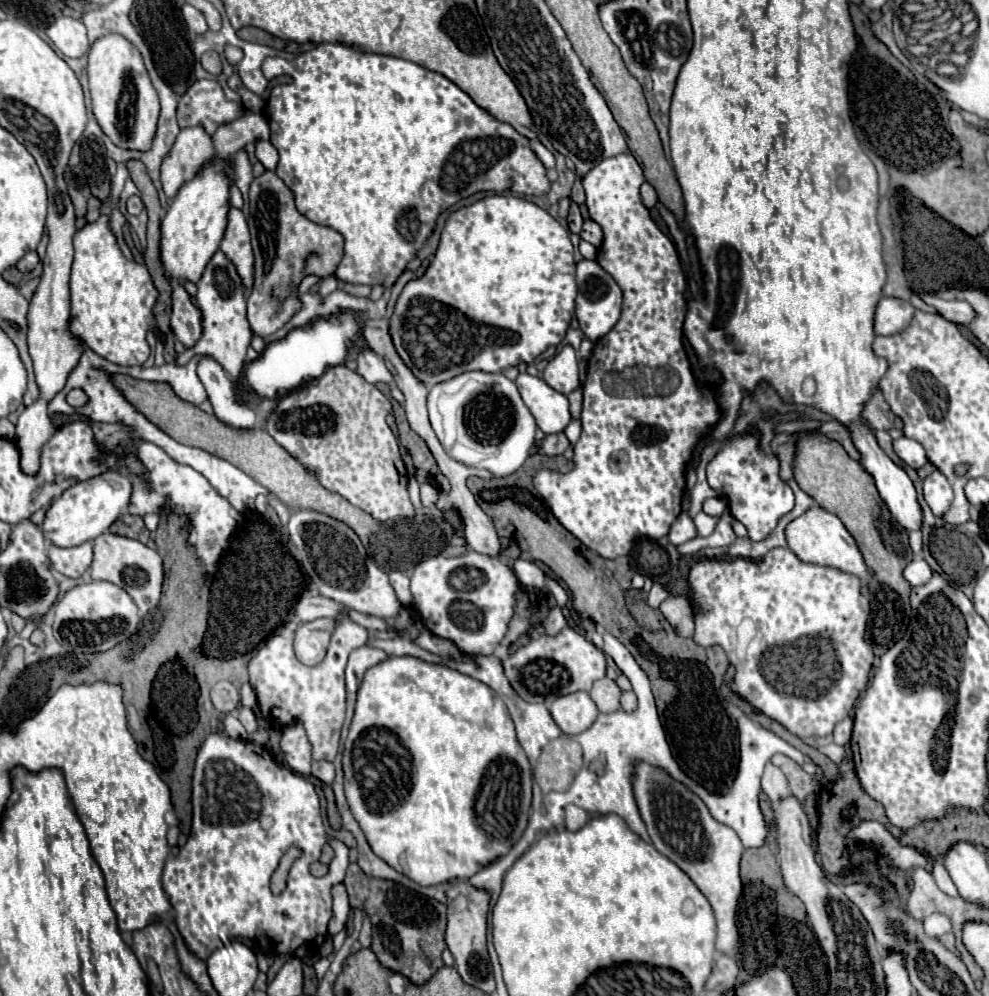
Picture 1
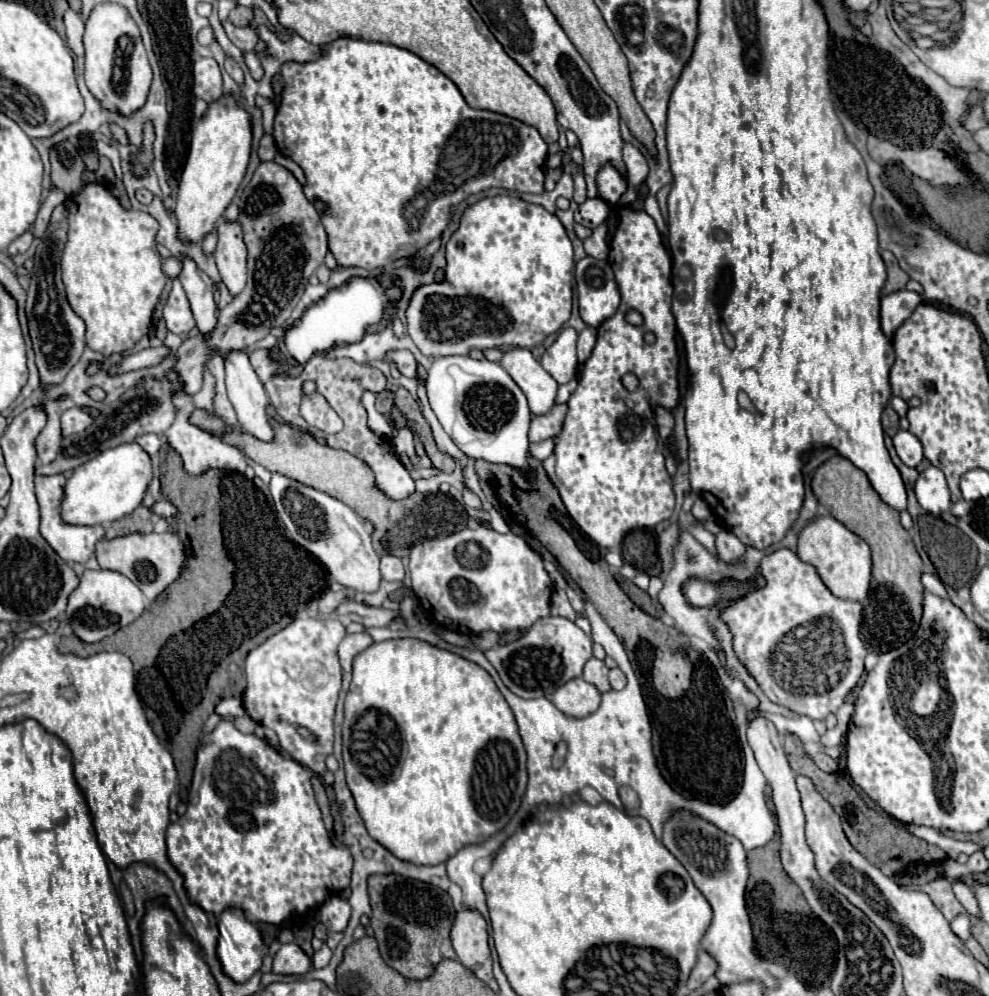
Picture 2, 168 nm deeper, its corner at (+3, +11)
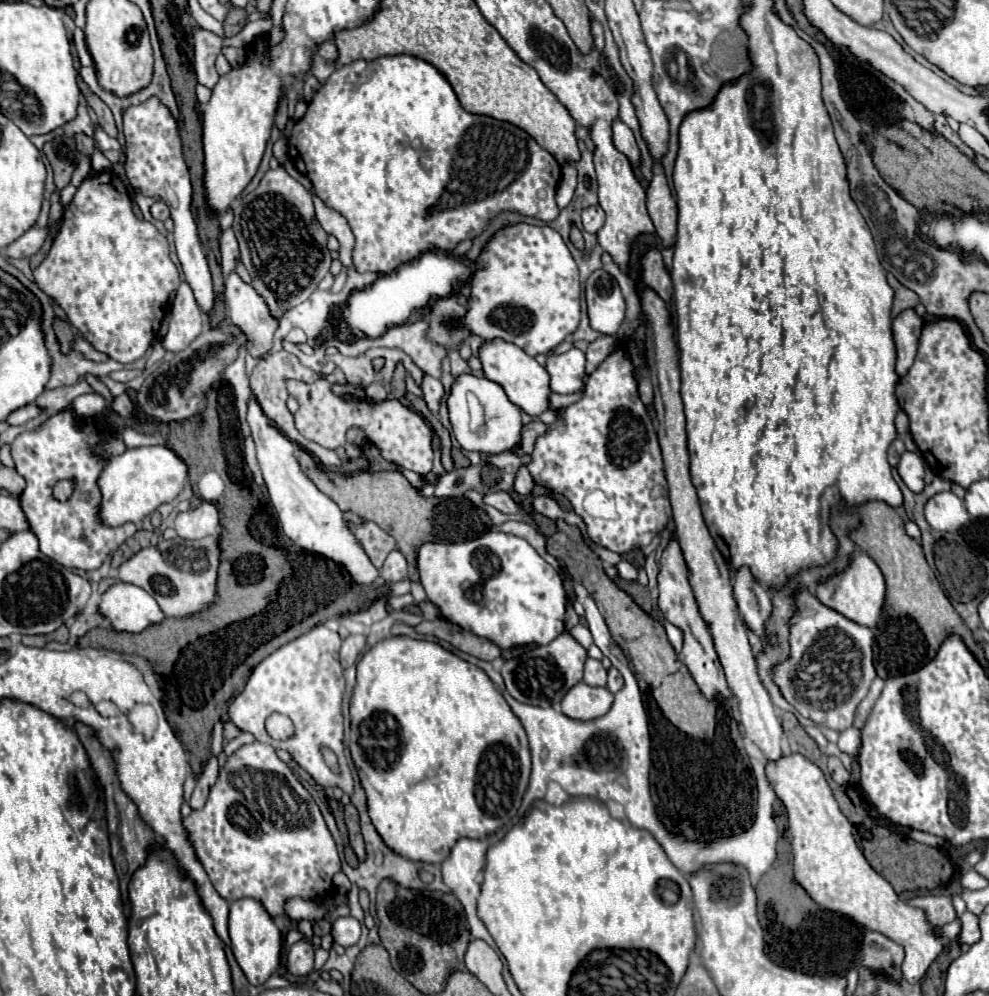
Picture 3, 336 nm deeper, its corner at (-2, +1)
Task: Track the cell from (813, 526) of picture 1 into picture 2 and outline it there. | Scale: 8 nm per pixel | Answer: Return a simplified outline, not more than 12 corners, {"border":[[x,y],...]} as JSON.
{"border":[[832,515],[798,539],[840,599],[862,601],[872,579],[870,547]]}

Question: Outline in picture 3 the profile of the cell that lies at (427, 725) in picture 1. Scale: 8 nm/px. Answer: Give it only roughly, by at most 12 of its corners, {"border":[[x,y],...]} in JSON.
{"border":[[437,643],[356,666],[351,759],[383,843],[443,863],[529,785],[519,717]]}

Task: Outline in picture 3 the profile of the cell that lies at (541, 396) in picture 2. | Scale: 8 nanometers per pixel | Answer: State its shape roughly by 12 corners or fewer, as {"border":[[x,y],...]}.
{"border":[[501,339],[479,349],[487,379],[527,415],[549,409],[549,373]]}

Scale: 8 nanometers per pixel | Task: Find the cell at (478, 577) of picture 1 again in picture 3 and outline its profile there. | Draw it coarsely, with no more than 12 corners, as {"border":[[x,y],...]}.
{"border":[[525,539],[425,543],[447,621],[501,649],[565,631],[561,577]]}

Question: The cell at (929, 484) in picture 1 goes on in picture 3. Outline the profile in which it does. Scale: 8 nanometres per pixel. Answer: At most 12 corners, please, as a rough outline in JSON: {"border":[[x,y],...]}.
{"border":[[951,491],[925,503],[925,519],[933,529],[953,533],[969,513]]}

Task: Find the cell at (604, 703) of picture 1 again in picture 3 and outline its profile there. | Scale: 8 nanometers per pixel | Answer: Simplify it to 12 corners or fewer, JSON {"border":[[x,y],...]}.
{"border":[[587,659],[583,681],[591,687],[607,685],[601,661]]}

